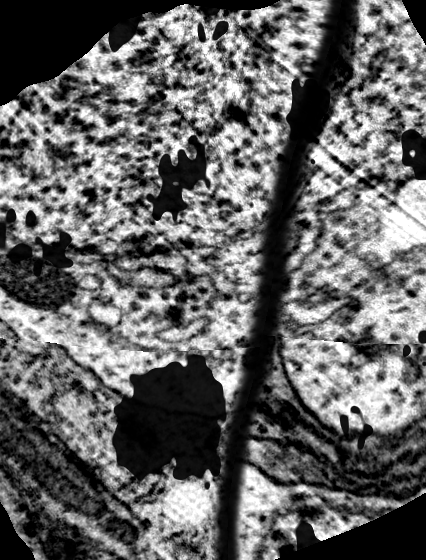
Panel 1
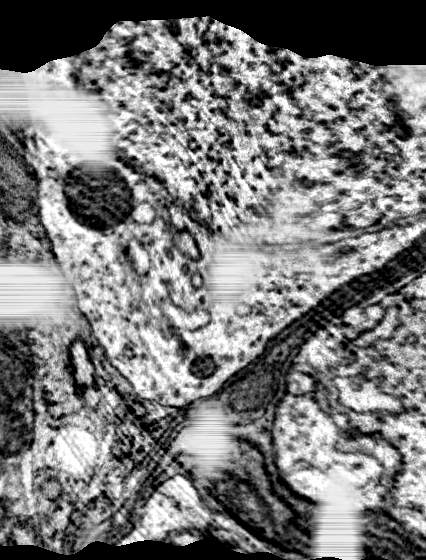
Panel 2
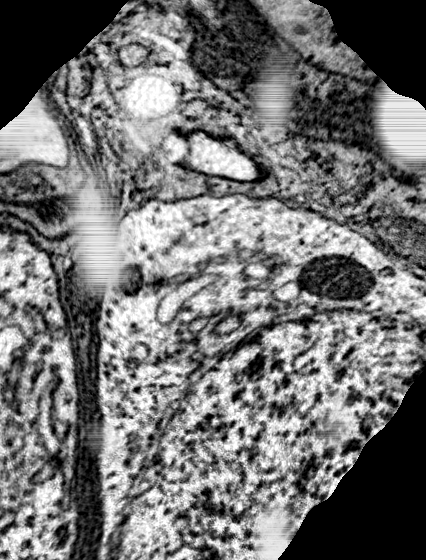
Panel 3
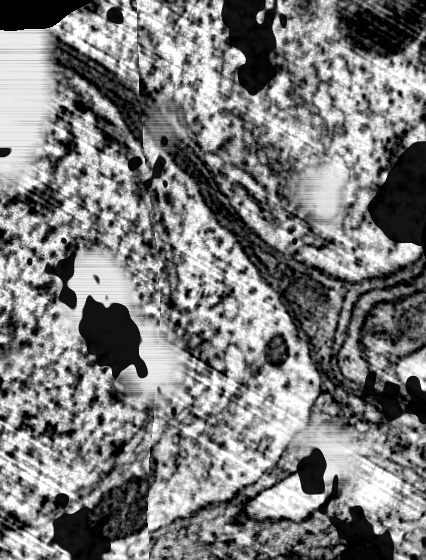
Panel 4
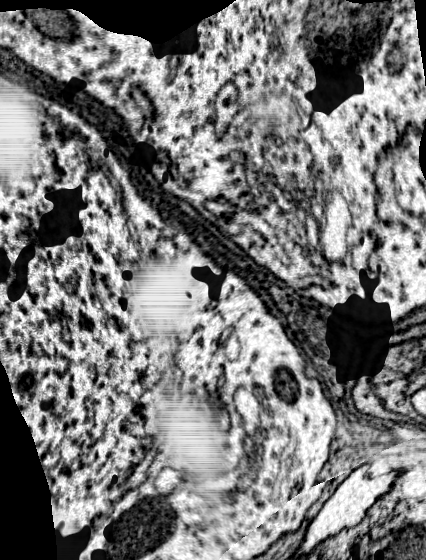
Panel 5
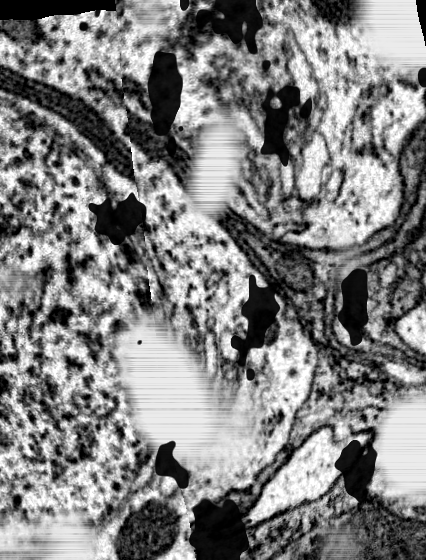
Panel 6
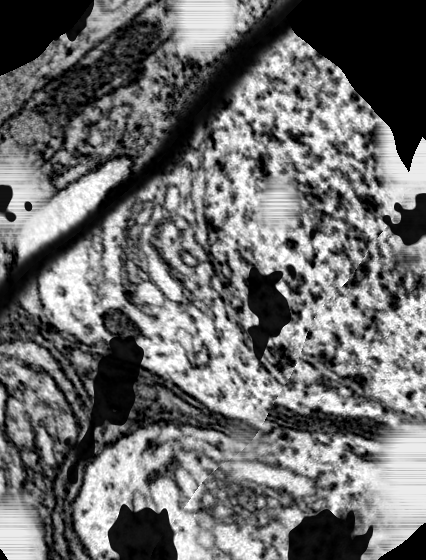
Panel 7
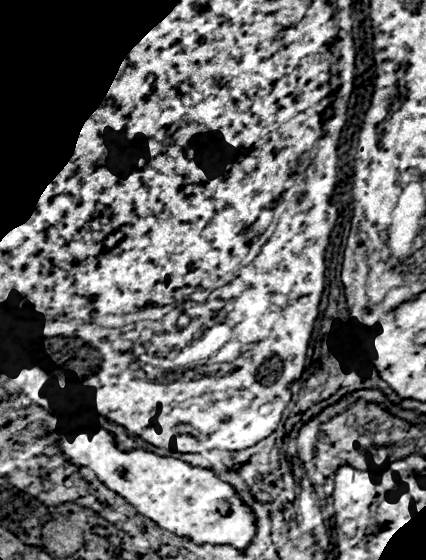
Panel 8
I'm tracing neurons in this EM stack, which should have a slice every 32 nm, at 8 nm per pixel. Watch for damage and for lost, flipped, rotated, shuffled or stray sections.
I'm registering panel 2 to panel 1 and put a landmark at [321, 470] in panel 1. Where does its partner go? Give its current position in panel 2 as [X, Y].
[253, 518]

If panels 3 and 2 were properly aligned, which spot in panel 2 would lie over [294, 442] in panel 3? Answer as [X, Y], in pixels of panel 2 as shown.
[242, 122]

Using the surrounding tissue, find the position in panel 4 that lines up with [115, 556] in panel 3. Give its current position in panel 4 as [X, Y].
[120, 146]

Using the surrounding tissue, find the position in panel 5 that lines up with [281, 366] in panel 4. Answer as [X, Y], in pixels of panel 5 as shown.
[296, 405]

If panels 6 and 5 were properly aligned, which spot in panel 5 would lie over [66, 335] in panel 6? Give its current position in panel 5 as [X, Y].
[91, 342]

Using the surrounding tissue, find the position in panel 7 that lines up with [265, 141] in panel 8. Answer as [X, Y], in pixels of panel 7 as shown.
[387, 355]

